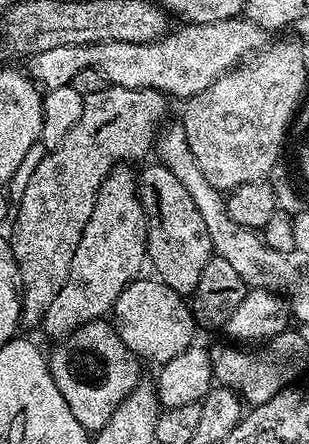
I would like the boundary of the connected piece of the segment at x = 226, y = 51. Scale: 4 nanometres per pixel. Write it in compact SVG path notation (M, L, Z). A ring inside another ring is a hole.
M243 17L213 23L189 23L181 28L181 31L169 30L167 35L155 39L153 43L106 41L46 49L37 55L27 56L26 74L41 88L58 89L69 86L74 75L82 69L94 69L111 86L149 87L152 91L163 91L165 96L173 100L187 101L193 95L202 93L202 89L259 51L266 43L260 27Z

